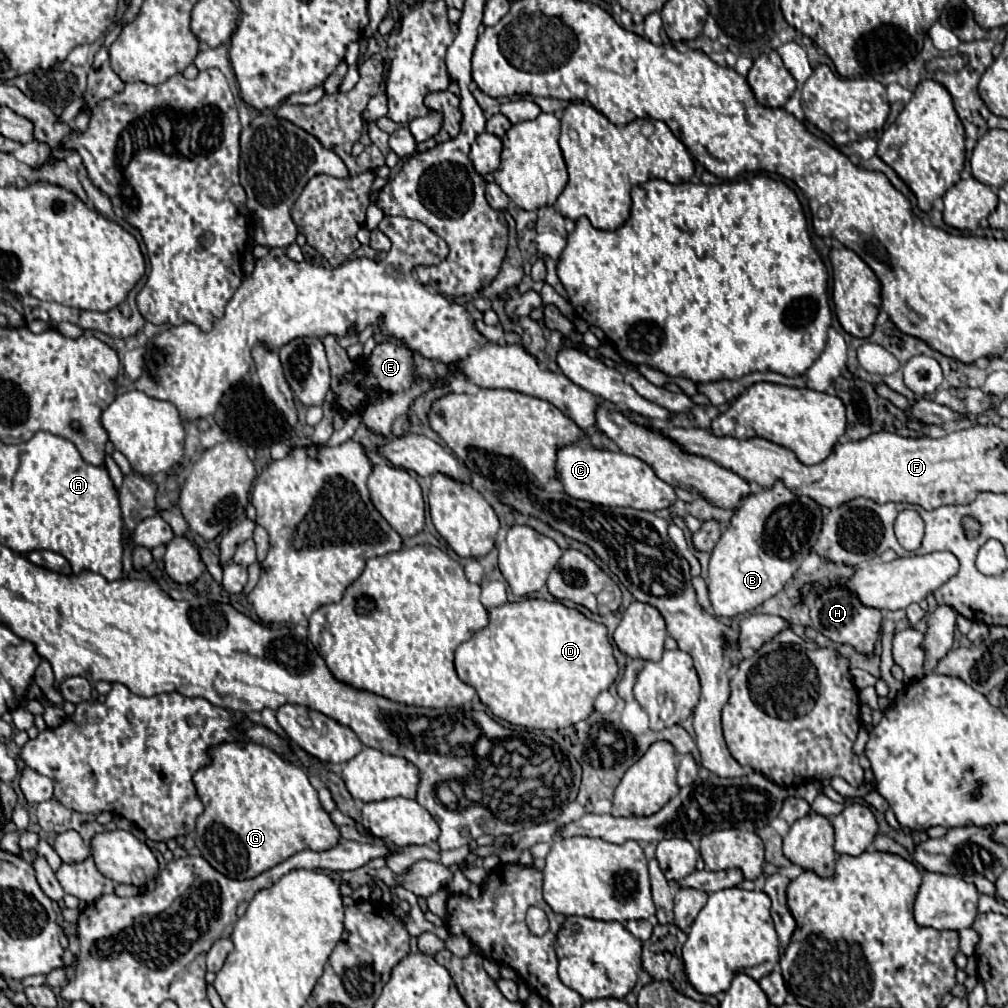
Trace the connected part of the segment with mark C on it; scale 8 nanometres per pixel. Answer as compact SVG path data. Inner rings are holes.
M571 443L557 449L557 481L563 485L563 491L575 499L591 501L597 505L611 505L611 507L633 507L633 509L645 509L645 511L659 511L665 507L671 507L677 499L671 485L661 481L653 469L643 463L641 459L625 453L613 453L613 451L599 451L587 443Z

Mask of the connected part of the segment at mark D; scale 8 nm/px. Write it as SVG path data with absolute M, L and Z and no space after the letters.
M523 599L523 601L515 601L515 603L505 603L501 607L495 607L495 609L489 609L489 625L479 629L477 633L473 633L473 637L465 643L461 643L455 651L455 669L457 669L457 675L463 683L471 685L481 703L487 705L491 709L491 713L511 725L521 725L521 727L527 727L527 729L563 729L563 727L569 727L569 725L575 725L583 719L589 717L589 713L593 711L593 701L595 697L601 693L601 689L607 689L615 677L617 677L617 663L615 663L615 657L613 657L613 649L607 641L607 629L605 625L601 623L595 623L591 619L587 619L585 615L581 615L579 611L575 609L567 609L563 603L559 601L545 601L545 599Z

